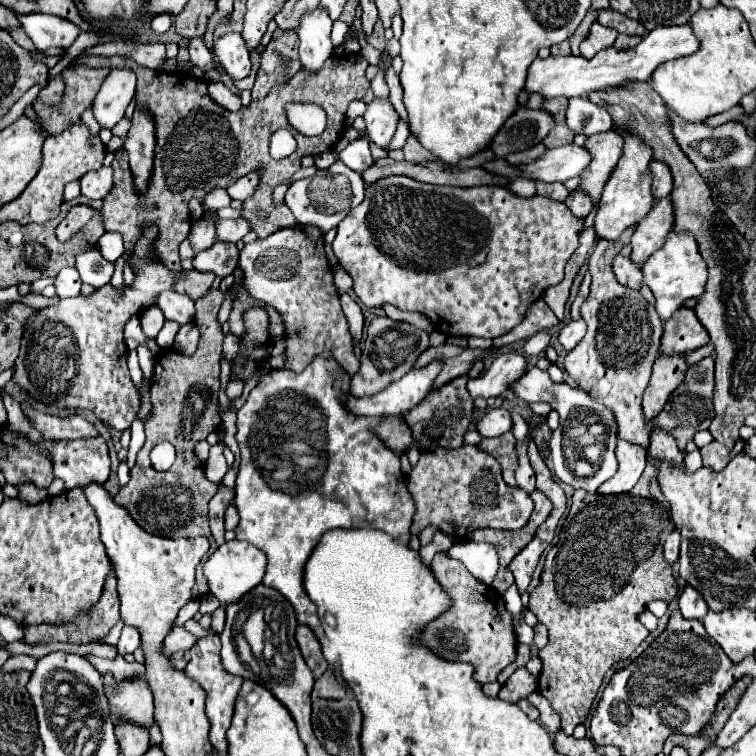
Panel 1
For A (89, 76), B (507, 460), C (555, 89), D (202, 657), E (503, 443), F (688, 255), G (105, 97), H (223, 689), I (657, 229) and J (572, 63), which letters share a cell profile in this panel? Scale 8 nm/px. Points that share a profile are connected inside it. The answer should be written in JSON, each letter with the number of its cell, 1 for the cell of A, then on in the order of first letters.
{"A":1,"B":2,"C":3,"D":4,"E":2,"F":5,"G":6,"H":4,"I":7,"J":3}

